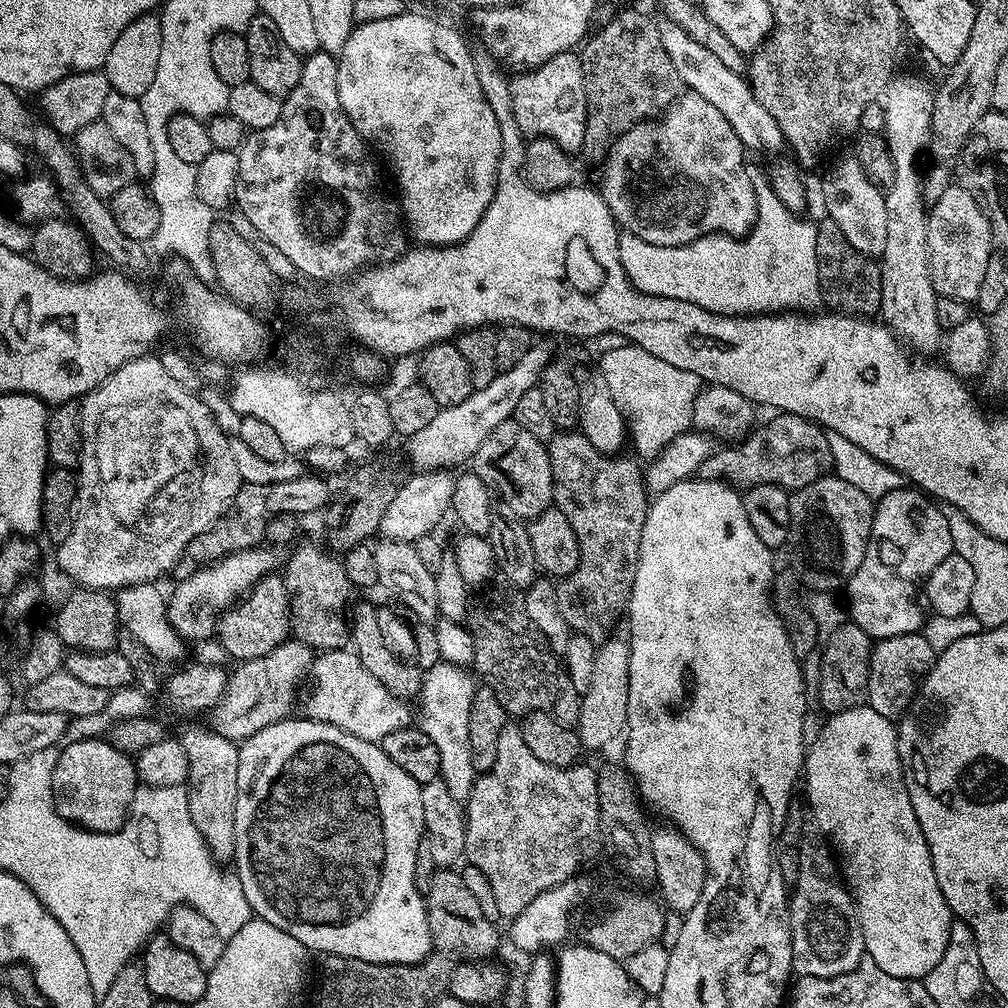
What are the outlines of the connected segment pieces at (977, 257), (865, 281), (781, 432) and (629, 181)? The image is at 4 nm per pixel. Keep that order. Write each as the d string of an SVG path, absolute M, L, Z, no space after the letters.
M959 182L949 186L942 198L930 206L928 253L930 278L936 295L975 302L978 290L982 290L982 278L986 278L986 266L990 266L992 231L976 193L966 190Z
M827 216L817 221L815 257L818 259L818 280L821 303L831 311L844 315L871 317L881 306L881 268L873 257L859 254L838 227L838 222Z
M776 414L773 417L769 424L749 431L741 444L736 444L733 448L724 448L721 452L720 449L714 450L710 458L702 462L699 479L723 478L740 490L747 490L759 484L773 484L779 488L795 490L802 486L810 486L810 482L814 482L819 476L829 475L833 471L825 429L801 416Z
M687 90L681 91L675 103L672 103L661 112L658 118L646 119L641 123L633 124L631 128L627 128L626 131L615 137L611 141L607 152L608 157L605 158L604 165L600 168L600 184L598 183L600 197L603 198L617 225L625 232L638 234L638 238L642 238L642 242L653 244L654 246L677 248L683 244L694 242L703 236L711 236L713 234L743 238L752 231L752 227L756 224L758 215L756 190L758 184L757 181L752 181L752 176L748 173L747 166L744 165L744 155L746 155L744 143L738 138L738 134L734 134L734 126L730 126L730 122L726 122L725 115L721 114L716 107L710 106L710 102L706 102L706 98L702 98L702 94Z

